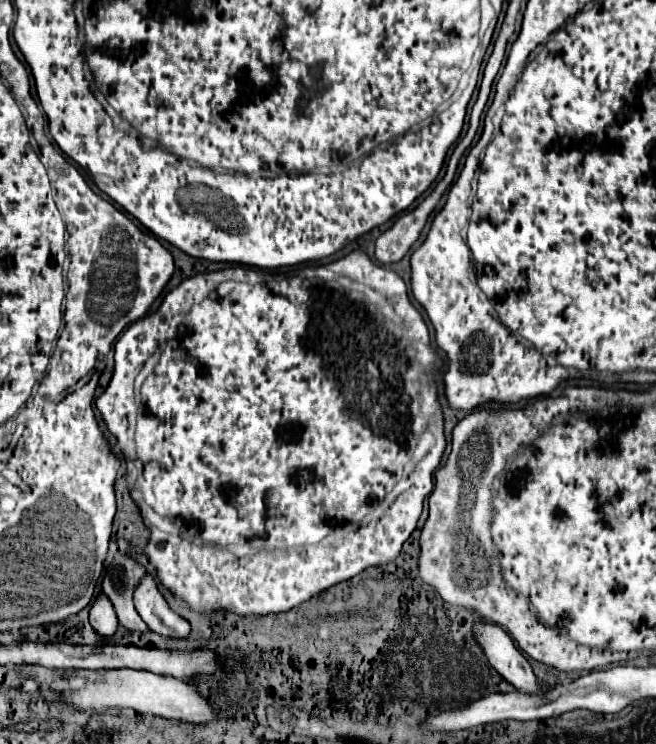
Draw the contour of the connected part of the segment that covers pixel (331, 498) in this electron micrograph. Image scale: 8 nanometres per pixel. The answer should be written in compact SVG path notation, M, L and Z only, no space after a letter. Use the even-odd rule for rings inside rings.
M354 251L326 266L329 278L319 282L325 289L333 288L337 289L336 291L325 289L315 291L319 289L315 287L317 285L315 281L297 279L295 275L279 271L253 269L255 283L247 281L245 275L247 269L243 267L195 275L172 289L171 293L164 297L159 311L155 311L151 317L143 317L131 324L131 327L121 335L121 339L115 343L115 371L107 391L95 401L95 405L103 421L107 423L107 429L119 439L119 447L125 453L123 456L126 462L129 462L126 476L130 496L135 499L143 521L151 531L151 541L145 549L145 555L151 563L155 563L161 583L175 597L187 601L187 605L193 611L201 613L213 609L229 609L237 615L281 613L301 605L303 601L311 599L313 595L319 595L321 591L335 583L355 577L367 567L379 567L393 561L401 553L403 543L417 527L423 509L423 499L433 489L433 469L439 465L446 448L444 417L438 401L436 384L431 377L427 377L421 371L421 365L417 363L413 351L425 350L427 345L429 349L433 349L428 327L407 297L407 287L403 279L395 271L375 265L365 253ZM168 341L161 355L161 349L158 347L165 346L164 343ZM145 361L147 361L145 369L152 367L152 371L149 375L139 375Z

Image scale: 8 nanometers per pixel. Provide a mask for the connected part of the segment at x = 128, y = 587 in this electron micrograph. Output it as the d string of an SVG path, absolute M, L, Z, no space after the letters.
M117 553L113 561L105 567L103 593L111 599L119 623L129 631L149 631L139 613L133 607L133 591L139 579L145 575L145 567L131 555Z

